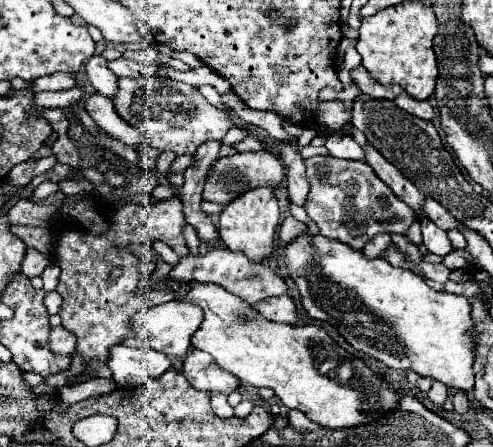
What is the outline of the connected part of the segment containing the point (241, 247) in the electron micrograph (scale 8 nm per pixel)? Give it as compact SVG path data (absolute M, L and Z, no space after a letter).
M258 187L256 191L248 191L234 199L230 205L224 207L220 215L220 241L230 249L230 251L242 251L250 261L260 263L274 253L274 235L280 223L280 211L278 211L278 201L274 197L272 187Z

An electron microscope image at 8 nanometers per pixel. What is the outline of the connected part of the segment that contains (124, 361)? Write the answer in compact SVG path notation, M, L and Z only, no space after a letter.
M114 345L110 349L108 367L114 373L118 387L140 387L148 379L158 379L170 369L170 359L150 347Z

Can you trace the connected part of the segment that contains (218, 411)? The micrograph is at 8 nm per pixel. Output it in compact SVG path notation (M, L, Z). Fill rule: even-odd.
M212 395L212 411L220 419L230 419L234 415L234 409L228 405L226 395Z

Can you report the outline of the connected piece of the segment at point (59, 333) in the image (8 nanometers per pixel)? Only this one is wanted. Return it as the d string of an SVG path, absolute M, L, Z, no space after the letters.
M54 327L48 335L48 343L50 343L50 351L56 355L72 355L76 343L74 343L74 335L70 331L64 331L62 327Z

